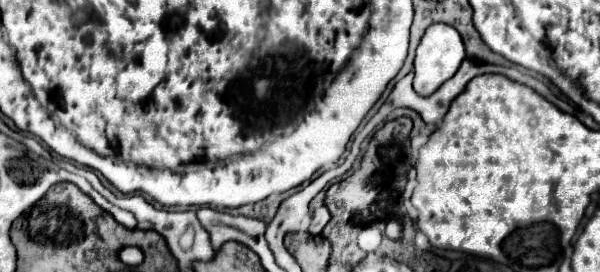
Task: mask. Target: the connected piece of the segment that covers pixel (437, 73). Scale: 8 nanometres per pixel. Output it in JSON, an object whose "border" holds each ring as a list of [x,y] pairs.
{"border":[[[444,23],[430,25],[416,49],[414,91],[420,95],[434,93],[464,61],[466,51],[460,33]]]}

